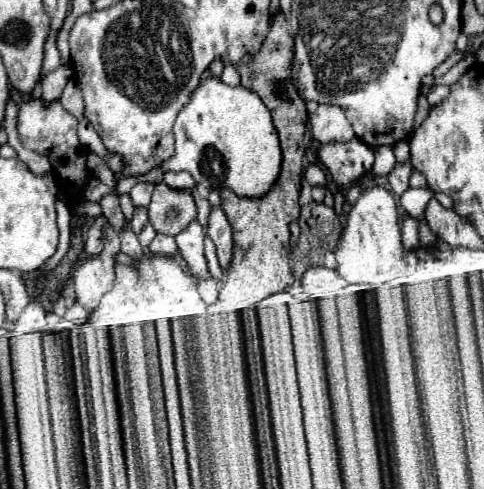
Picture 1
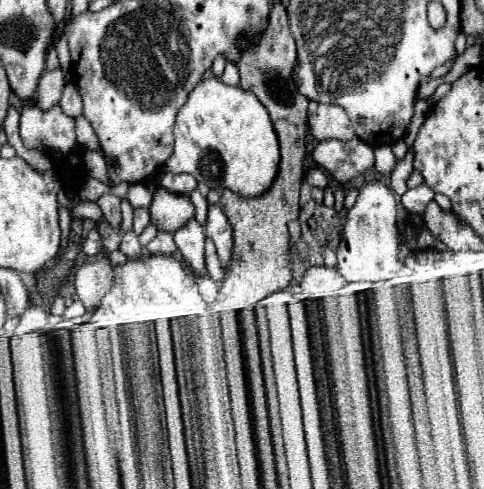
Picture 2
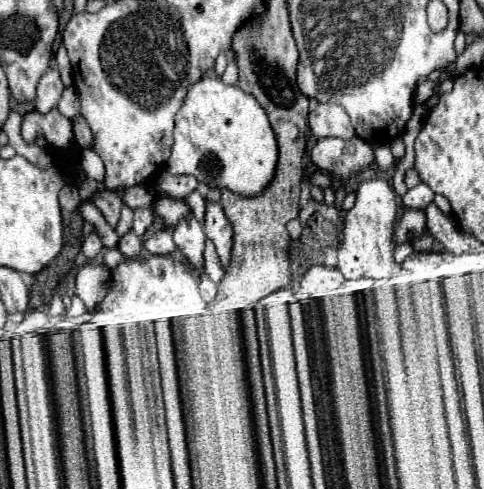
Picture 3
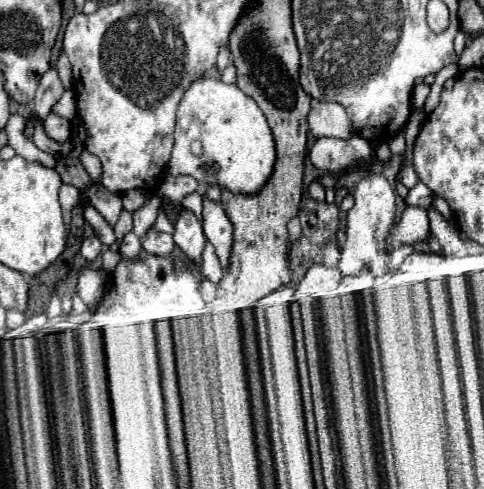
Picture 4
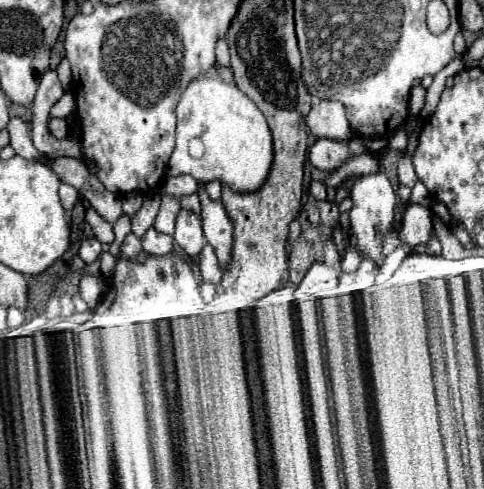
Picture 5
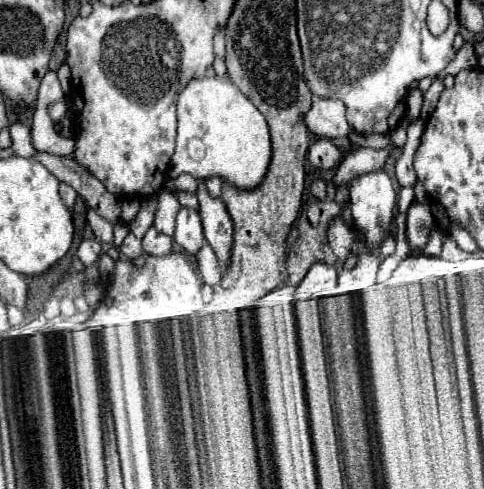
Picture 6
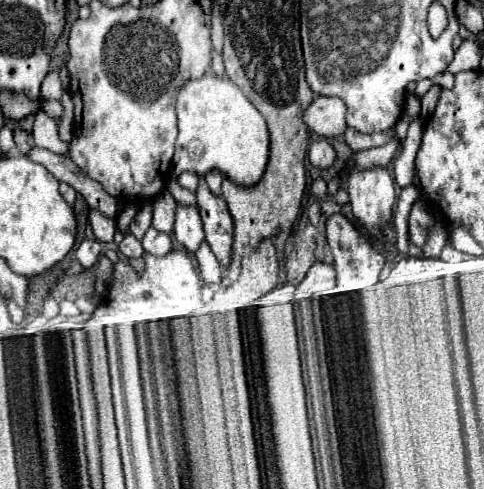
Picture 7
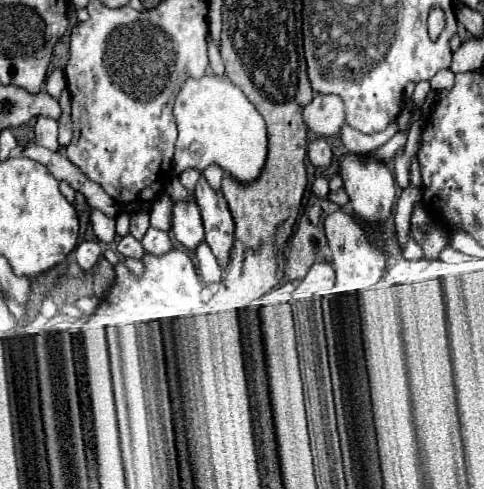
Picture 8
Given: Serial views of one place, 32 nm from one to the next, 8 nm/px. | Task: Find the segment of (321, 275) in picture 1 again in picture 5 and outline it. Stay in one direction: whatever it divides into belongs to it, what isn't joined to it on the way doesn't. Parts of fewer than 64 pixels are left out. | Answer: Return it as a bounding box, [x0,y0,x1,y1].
[296,264,340,304]

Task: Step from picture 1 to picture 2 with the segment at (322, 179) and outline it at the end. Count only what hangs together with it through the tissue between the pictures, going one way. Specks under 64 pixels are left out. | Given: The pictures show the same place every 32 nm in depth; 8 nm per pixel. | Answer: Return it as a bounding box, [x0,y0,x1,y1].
[306,168,328,188]

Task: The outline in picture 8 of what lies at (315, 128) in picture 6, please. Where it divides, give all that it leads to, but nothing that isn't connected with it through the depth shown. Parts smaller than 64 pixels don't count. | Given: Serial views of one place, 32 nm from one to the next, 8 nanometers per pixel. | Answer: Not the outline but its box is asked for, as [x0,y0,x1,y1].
[304,94,344,138]

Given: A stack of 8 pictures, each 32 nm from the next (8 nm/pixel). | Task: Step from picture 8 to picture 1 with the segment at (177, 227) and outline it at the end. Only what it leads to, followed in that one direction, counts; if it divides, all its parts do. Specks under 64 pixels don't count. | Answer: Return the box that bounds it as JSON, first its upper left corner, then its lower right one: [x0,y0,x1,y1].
[176,220,208,278]

